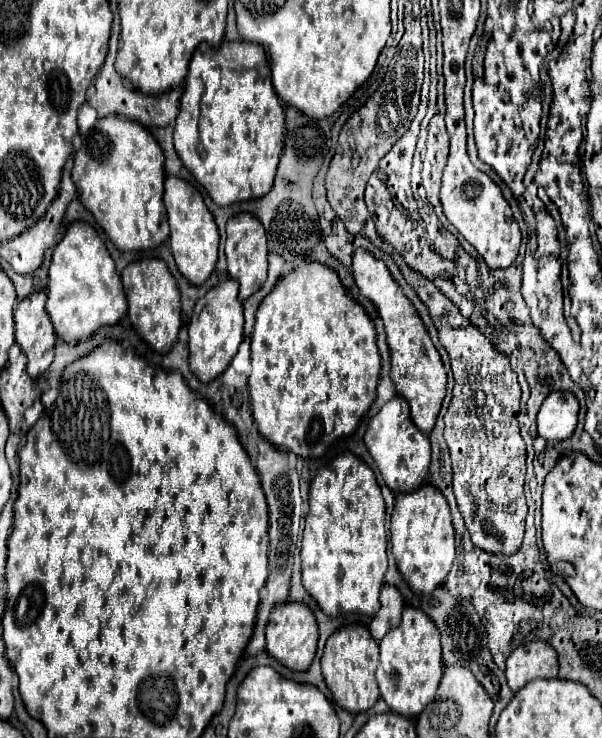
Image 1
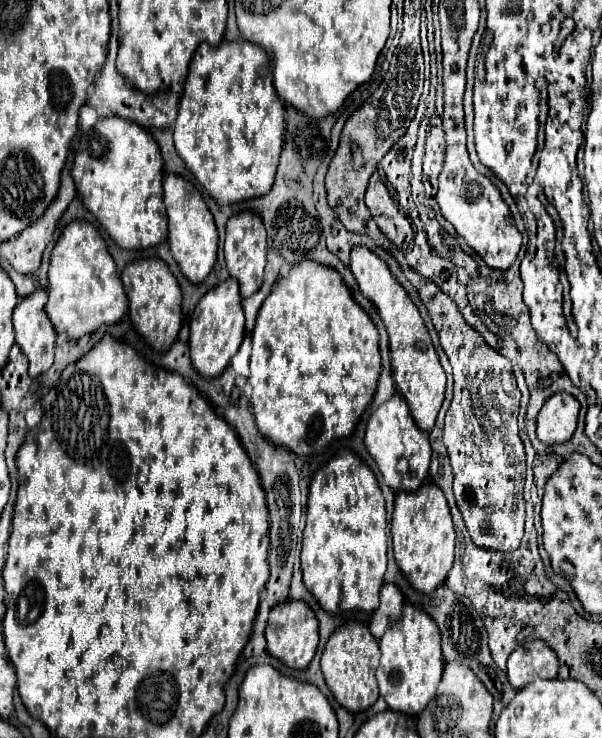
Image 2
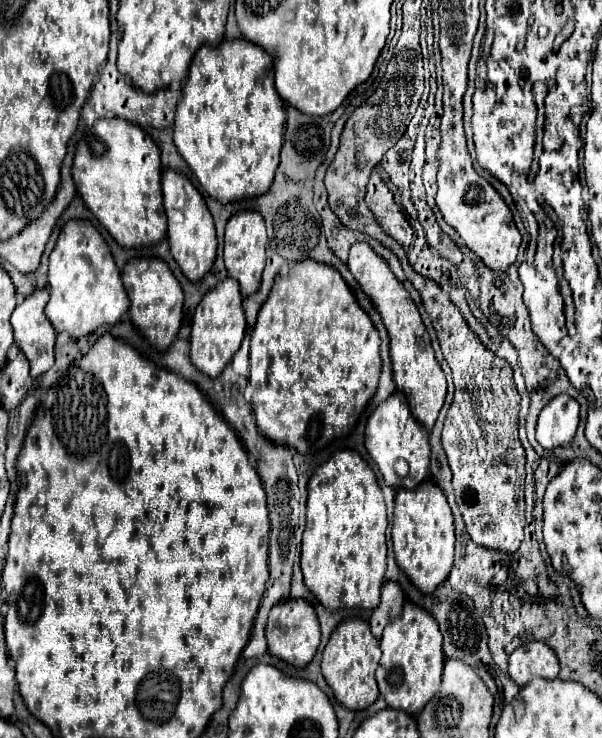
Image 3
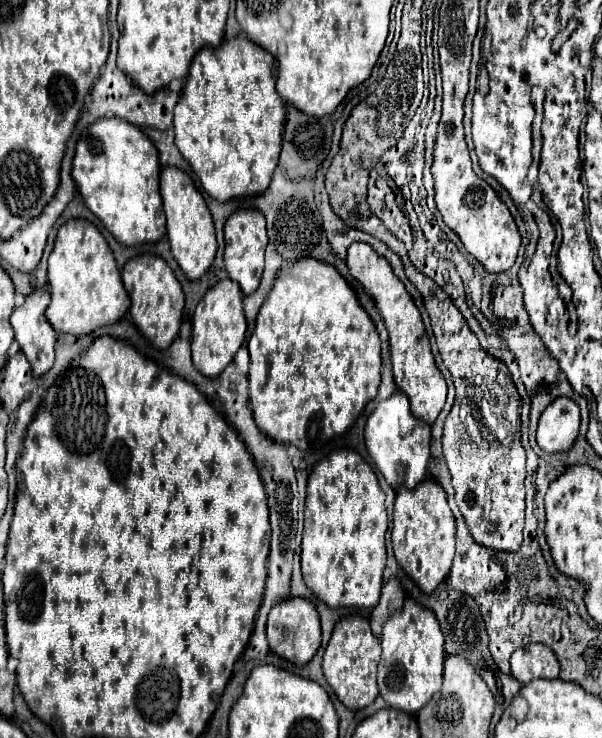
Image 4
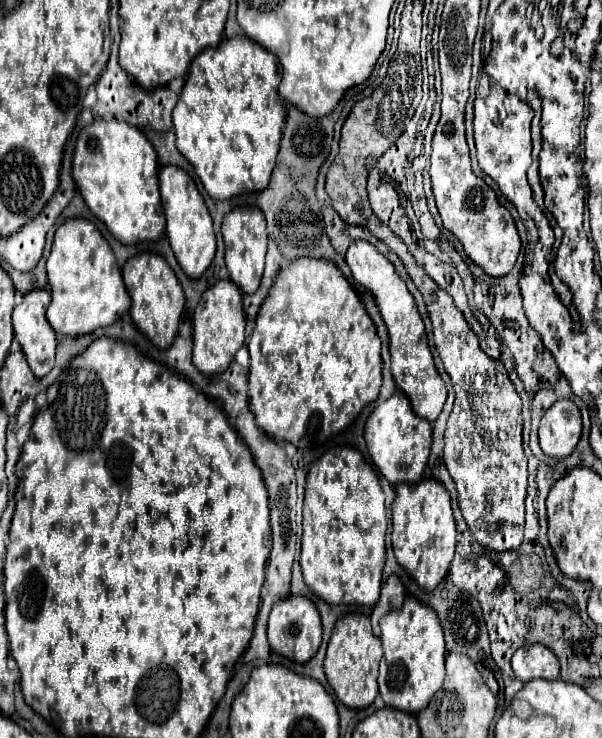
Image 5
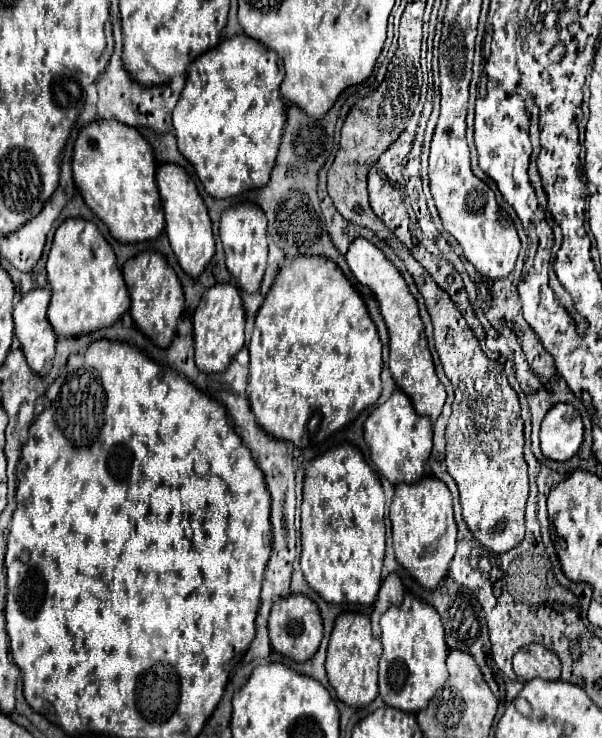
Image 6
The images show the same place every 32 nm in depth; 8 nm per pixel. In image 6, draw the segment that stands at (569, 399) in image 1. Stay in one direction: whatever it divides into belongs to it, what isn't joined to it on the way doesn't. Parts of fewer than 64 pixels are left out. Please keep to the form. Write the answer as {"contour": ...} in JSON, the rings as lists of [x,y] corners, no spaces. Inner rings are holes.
{"contour":[[[556,404],[546,412],[540,426],[540,448],[546,458],[566,462],[582,444],[584,428],[580,412],[572,404]]]}

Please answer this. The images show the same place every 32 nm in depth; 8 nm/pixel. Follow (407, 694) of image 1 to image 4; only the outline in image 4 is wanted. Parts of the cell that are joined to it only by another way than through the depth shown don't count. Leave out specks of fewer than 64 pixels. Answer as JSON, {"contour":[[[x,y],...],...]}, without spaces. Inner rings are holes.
{"contour":[[[406,600],[404,608],[388,618],[382,632],[382,660],[378,664],[378,688],[380,696],[390,708],[416,714],[428,704],[428,700],[440,690],[444,674],[444,636],[440,632],[436,616],[416,604]]]}

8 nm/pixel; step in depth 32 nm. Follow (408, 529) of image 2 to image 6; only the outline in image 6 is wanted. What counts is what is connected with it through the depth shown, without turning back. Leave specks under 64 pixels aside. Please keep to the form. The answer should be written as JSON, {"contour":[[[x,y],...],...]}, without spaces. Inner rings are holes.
{"contour":[[[434,476],[416,484],[396,484],[396,496],[390,506],[392,540],[396,560],[428,590],[436,588],[446,576],[456,552],[456,522],[452,516],[452,494],[444,482]]]}

